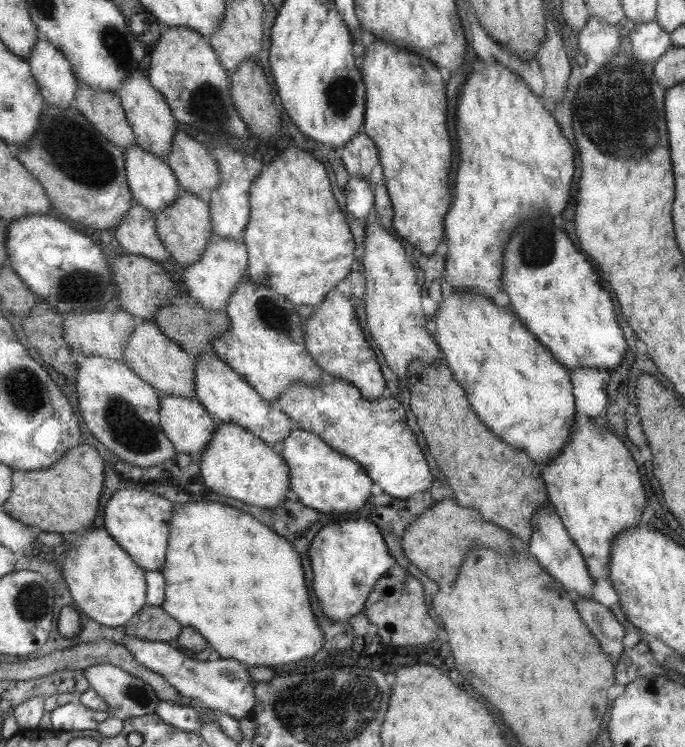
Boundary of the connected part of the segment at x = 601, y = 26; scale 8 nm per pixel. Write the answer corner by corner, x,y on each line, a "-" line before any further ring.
595,15
587,17
585,24
577,32
577,39
579,50
589,58
589,62
595,62
597,66
603,66
622,48
615,27

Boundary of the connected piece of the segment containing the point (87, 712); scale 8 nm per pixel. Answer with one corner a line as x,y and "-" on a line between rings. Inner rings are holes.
76,701
56,706
46,715
44,724
57,731
90,730
97,729
98,725
109,718
101,711
94,711

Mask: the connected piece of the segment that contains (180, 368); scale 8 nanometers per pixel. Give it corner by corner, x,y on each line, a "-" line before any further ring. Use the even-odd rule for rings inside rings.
137,320
135,327
129,333
129,339
123,347
123,361
149,386
163,395
181,395
185,398
196,398
193,390
193,368
195,364
175,346
169,337
157,330
151,320

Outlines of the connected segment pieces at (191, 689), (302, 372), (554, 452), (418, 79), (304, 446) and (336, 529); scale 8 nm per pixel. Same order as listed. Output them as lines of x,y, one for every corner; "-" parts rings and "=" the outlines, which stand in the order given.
125,637
122,645
141,666
162,676
186,701
199,700
205,708
219,711
237,720
252,716
251,710
255,706
254,680
251,679
246,664
233,659
219,658
213,661
199,661
168,643
149,639
=
241,281
235,285
224,310
228,315
229,329
223,335
211,339
210,351
254,387
261,398
273,402
273,399
283,393
285,387
295,381
303,385
319,385
319,381
325,379
324,373
313,362
312,356
305,348
305,326
303,320
297,316
297,308
283,296
253,281
=
451,293
440,301
433,316
433,340
441,349
447,369
464,388
476,416
494,435
505,438
509,446
517,446
535,464
549,463
559,457
567,445
569,431
576,420
571,382
563,364
551,358
541,342
527,332
510,308
495,305
490,298
477,293
=
374,39
365,47
360,64
365,81
365,129
362,132
378,150
378,164
393,208
393,230
409,248
415,247
423,255
433,254
443,240
443,216
451,200
447,190
451,140
445,130
445,90
441,74
429,59
=
293,428
282,443
281,458
289,467
289,490
295,492
301,504
323,514
351,512
356,516
369,501
371,480
367,478
367,474
363,474
363,468
353,459
330,447
318,435
=
337,520
323,526
317,536
311,539
308,547
308,563
313,570
313,592
325,616
333,620
347,620
347,618
363,610
369,593
375,588
377,581
395,564
395,559
389,555
387,547
375,523
367,520

